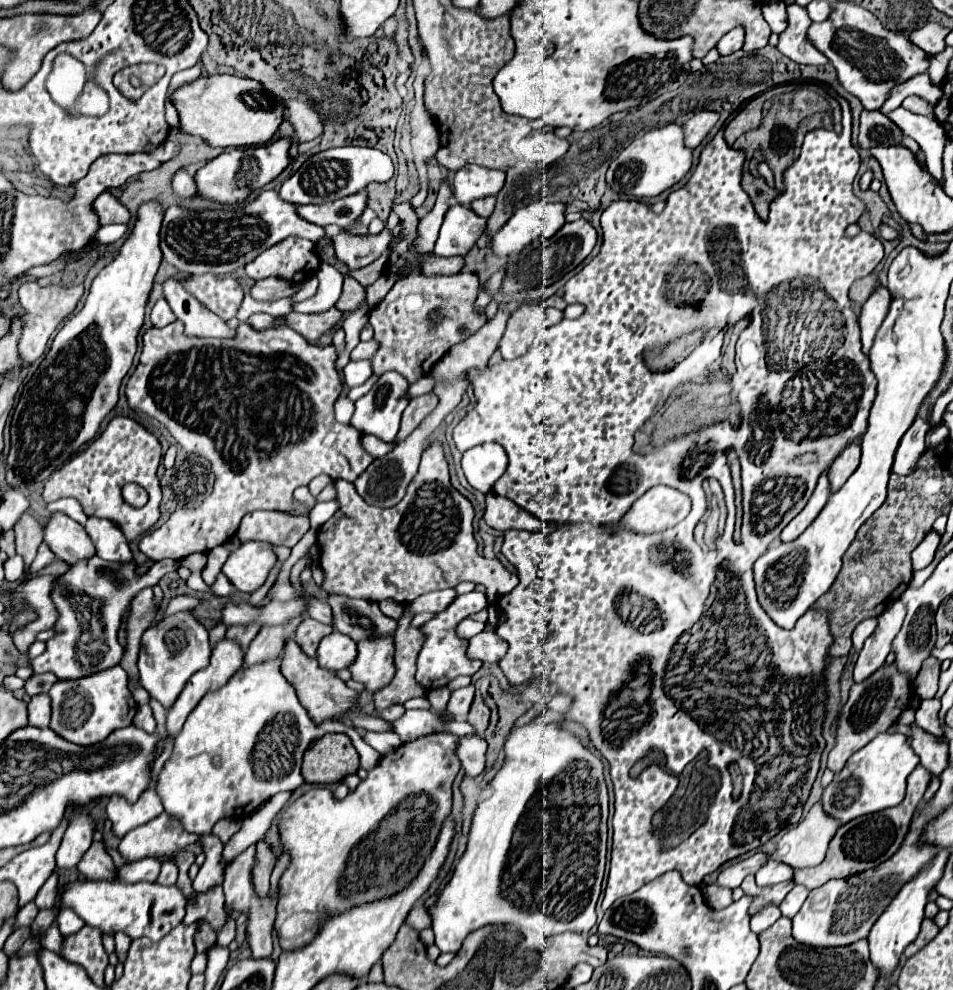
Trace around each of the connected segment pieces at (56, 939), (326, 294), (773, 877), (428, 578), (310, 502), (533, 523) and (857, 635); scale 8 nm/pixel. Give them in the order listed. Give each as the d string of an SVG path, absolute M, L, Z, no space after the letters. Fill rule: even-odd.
M53 923L53 925L43 933L43 937L41 937L41 947L51 949L51 951L57 953L57 951L61 949L61 943L63 943L63 935L59 933L57 923Z
M323 263L317 271L317 279L319 279L317 293L305 301L293 303L295 313L321 313L337 303L343 287L343 275L335 267Z
M769 857L769 861L755 873L755 877L757 877L757 883L761 887L775 885L775 883L781 883L781 881L791 881L793 879L793 869L787 867L787 865L781 865L781 863L777 863Z
M431 443L423 451L423 461L419 465L417 475L409 483L407 495L391 509L377 509L367 505L355 491L355 487L343 479L333 481L337 489L339 511L319 529L317 539L321 545L321 567L325 571L323 589L327 593L339 593L349 597L361 597L369 601L393 599L401 605L415 601L419 595L429 591L439 591L447 587L455 587L463 581L481 583L487 589L487 599L493 603L497 595L507 595L519 583L517 575L509 573L501 561L485 559L477 553L477 545L473 539L473 505L459 491L455 491L449 483L449 467L443 457L443 449L439 443Z
M299 487L299 489L295 489L293 497L295 497L295 501L299 501L301 505L305 505L305 507L307 507L307 513L305 513L305 515L309 515L309 511L311 511L311 509L315 507L315 503L317 503L317 499L309 493L309 489L307 489L307 487Z
M489 492L485 496L486 507L485 523L493 529L507 531L507 529L531 529L531 531L541 531L547 529L545 523L541 523L535 515L529 515L510 499L505 499L501 495Z
M877 617L863 619L863 621L855 627L855 631L853 631L853 645L855 645L855 649L857 649L857 651L863 647L865 639L875 631L875 627L877 627Z

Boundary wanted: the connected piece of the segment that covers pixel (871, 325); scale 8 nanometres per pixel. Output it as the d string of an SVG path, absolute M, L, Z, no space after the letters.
M879 287L863 305L861 315L859 315L859 323L861 323L861 343L863 343L863 353L869 357L869 347L873 345L875 333L879 331L887 311L889 311L889 303L891 303L891 295L887 289Z

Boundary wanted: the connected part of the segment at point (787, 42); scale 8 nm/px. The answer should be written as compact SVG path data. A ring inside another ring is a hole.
M795 3L787 7L787 15L789 27L779 35L777 49L799 65L825 65L825 55L821 55L807 39L807 29L811 25L807 9Z

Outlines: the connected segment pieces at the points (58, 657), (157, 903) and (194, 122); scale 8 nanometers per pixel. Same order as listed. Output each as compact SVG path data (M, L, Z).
M97 555L85 559L61 575L53 587L53 603L59 611L55 637L47 641L47 651L31 661L35 673L53 673L59 681L81 679L97 671L119 665L123 647L117 641L121 615L131 599L145 587L157 585L159 579L177 569L177 561L157 561L143 577L135 575L135 561L127 565L105 563Z
M77 879L67 883L63 893L63 907L73 907L87 925L99 927L103 933L123 931L133 939L149 937L151 941L159 941L183 921L187 899L175 885L163 887L157 883L109 883Z
M209 75L199 77L193 83L187 83L167 95L179 113L179 129L187 135L201 137L211 147L243 147L243 145L261 145L267 143L283 119L283 103L273 93L265 91L261 83L235 75Z

